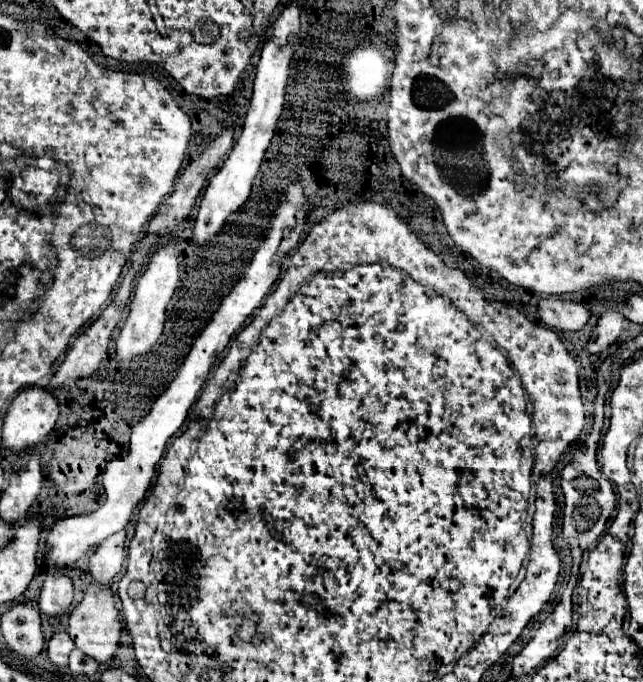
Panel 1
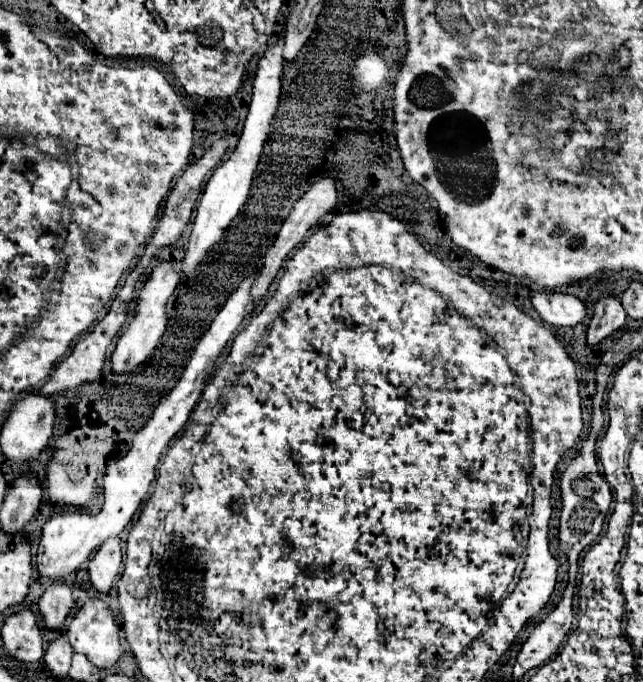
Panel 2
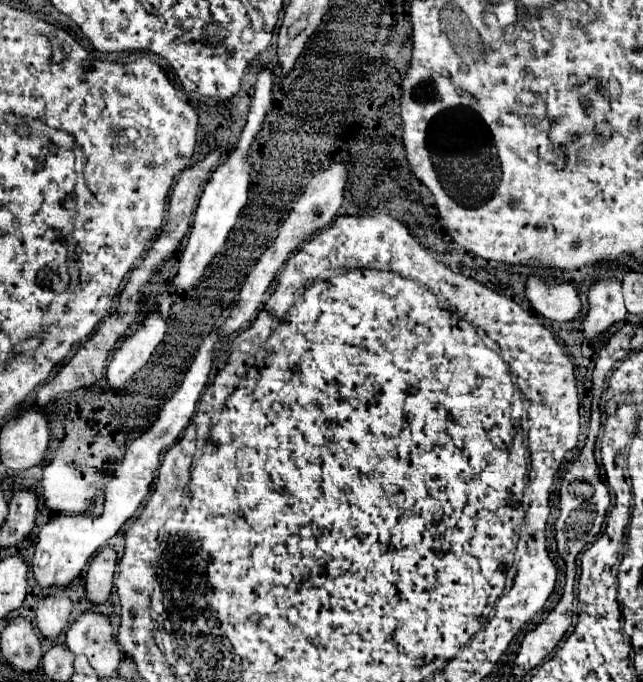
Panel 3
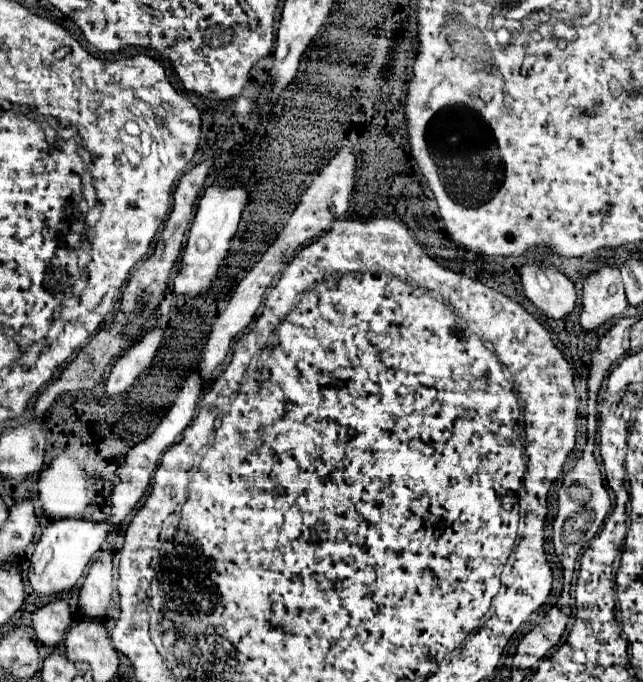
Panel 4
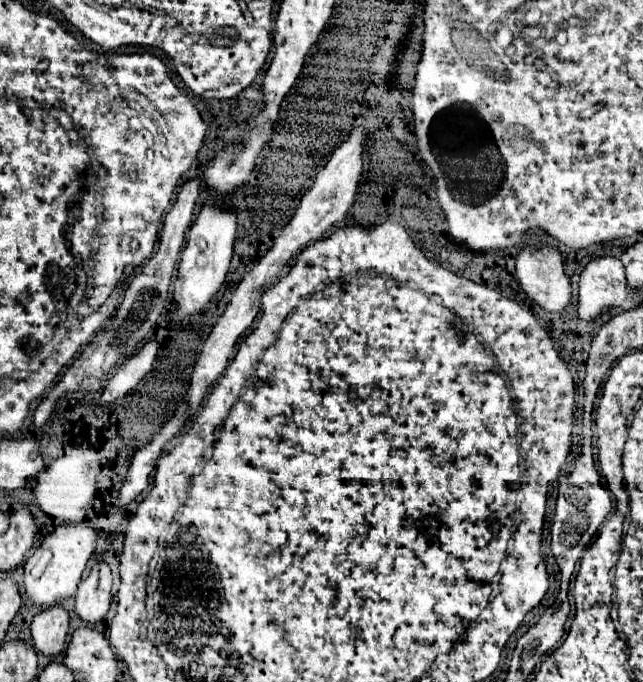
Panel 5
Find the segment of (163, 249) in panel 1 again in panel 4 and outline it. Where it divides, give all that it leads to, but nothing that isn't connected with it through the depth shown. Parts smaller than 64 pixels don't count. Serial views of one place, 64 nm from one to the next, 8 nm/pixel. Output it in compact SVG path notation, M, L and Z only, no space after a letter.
M154 328L146 332L130 350L126 350L118 362L114 364L108 380L106 380L106 396L116 396L118 392L126 392L134 380L152 364L152 356L156 356L156 348L162 342L162 330Z

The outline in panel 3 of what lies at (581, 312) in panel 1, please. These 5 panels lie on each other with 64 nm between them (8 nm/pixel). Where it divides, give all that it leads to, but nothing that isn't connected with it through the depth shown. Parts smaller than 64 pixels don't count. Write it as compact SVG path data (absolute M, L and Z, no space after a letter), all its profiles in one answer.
M538 274L528 276L526 298L538 314L554 322L574 320L582 308L578 292L570 282L558 282L556 278Z

